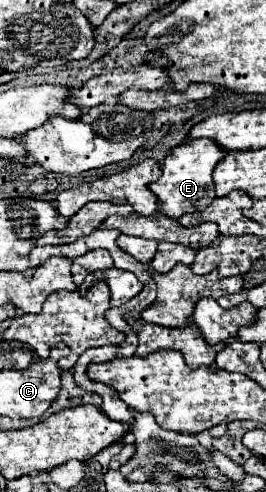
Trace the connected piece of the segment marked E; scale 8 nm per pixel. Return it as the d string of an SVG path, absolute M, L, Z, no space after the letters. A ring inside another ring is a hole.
M190 139L188 143L174 147L162 163L162 177L156 183L150 183L150 191L158 197L158 209L174 219L180 219L184 213L204 211L210 205L210 195L216 195L212 171L224 157L226 151L220 149L212 139Z

